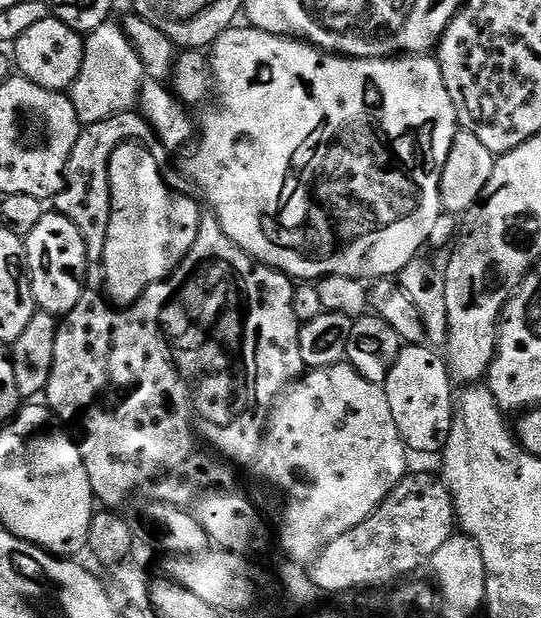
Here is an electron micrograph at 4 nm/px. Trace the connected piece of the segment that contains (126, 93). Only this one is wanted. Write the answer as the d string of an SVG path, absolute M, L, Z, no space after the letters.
M110 21L85 39L85 56L79 77L71 88L75 113L83 125L92 125L115 115L132 112L138 106L141 84L146 82L145 66L125 35L120 22Z

